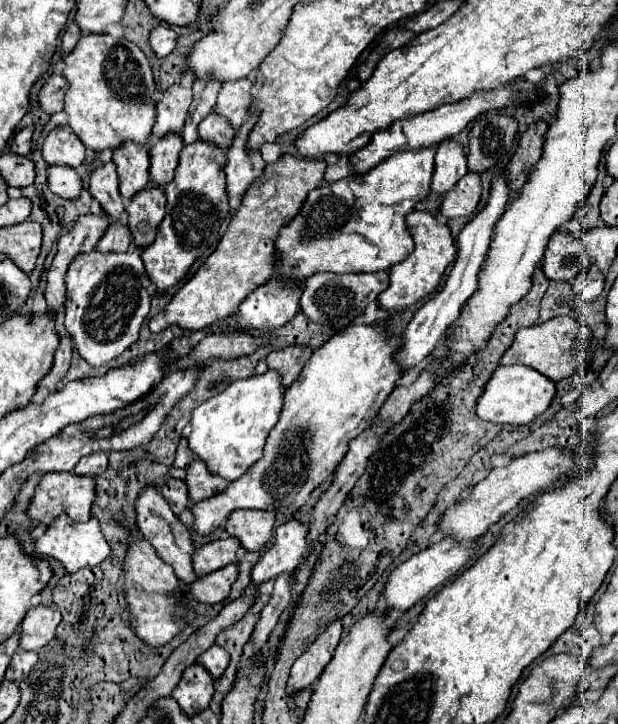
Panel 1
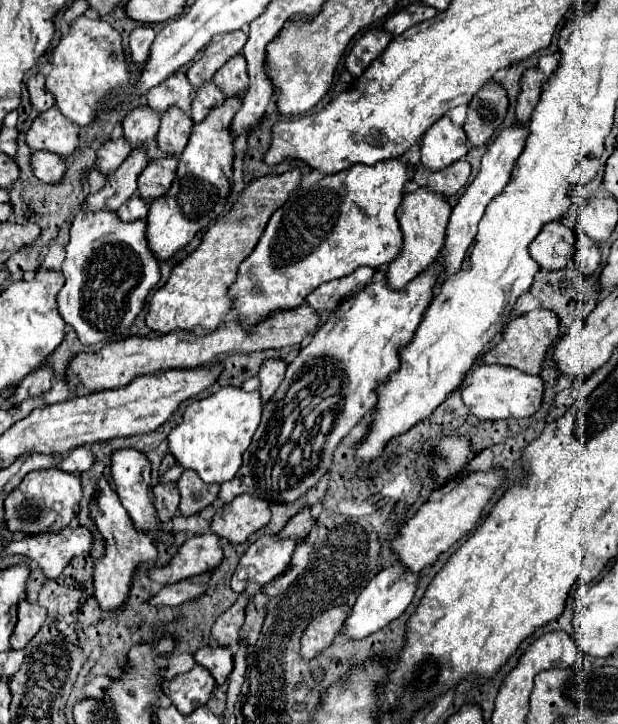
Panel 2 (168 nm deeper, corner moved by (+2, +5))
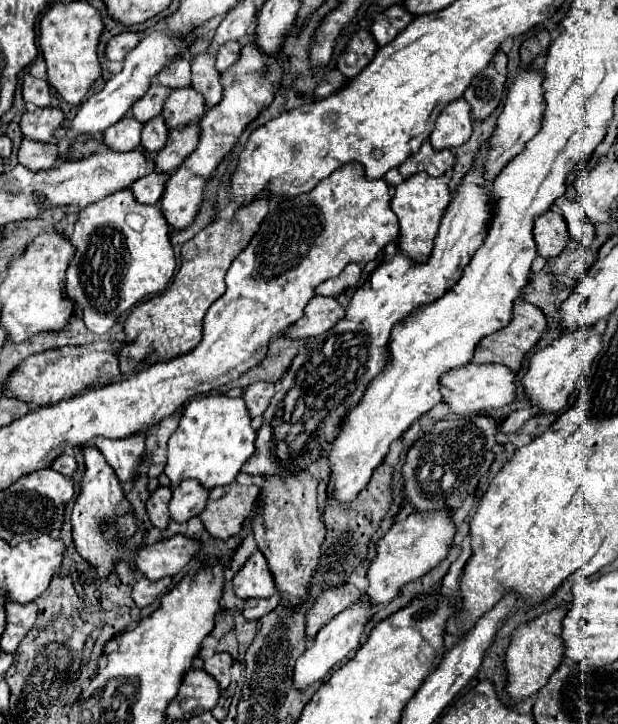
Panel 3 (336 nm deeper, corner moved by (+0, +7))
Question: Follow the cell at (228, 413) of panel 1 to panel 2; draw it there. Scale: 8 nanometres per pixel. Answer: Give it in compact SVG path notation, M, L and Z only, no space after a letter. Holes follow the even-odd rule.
M224 387L206 399L194 401L186 407L182 423L168 435L170 453L184 469L194 469L204 483L226 483L234 479L242 465L242 453L260 425L262 409L260 391L248 393L238 387Z

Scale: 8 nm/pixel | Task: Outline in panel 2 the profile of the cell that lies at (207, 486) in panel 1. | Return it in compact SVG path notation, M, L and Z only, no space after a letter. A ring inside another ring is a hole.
M184 471L182 477L178 479L178 489L180 489L180 513L182 515L194 515L198 511L202 511L204 507L212 505L220 485L208 485L202 483L200 477L196 475L196 471Z

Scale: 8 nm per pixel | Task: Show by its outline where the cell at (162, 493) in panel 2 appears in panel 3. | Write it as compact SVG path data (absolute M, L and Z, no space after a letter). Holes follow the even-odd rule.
M158 487L150 499L146 501L146 511L148 517L152 521L154 527L158 527L160 531L164 531L168 527L170 515L168 515L168 501L172 497L172 489L170 487Z

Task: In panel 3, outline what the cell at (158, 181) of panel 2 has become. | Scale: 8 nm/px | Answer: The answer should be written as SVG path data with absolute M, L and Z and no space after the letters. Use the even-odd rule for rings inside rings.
M198 123L182 125L182 129L172 129L164 149L160 149L154 155L156 171L168 173L168 175L174 173L182 165L186 155L190 155L194 151L194 147L198 145L198 135L200 135Z

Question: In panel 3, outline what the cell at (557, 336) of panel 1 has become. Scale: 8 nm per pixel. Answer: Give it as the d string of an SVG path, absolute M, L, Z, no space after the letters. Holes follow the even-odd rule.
M516 301L510 325L506 325L504 329L492 333L490 337L484 337L478 343L478 349L474 353L472 363L500 363L500 365L506 365L508 369L512 369L514 373L518 373L524 355L536 345L536 341L542 337L544 329L546 329L546 317L544 317L544 313L538 307L530 305L530 303L524 303L524 301L518 303Z

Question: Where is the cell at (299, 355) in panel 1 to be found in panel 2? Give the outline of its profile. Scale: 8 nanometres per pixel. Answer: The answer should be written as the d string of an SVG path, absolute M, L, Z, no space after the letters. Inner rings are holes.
M268 359L264 363L264 367L260 369L258 377L260 377L260 393L262 393L262 399L268 401L276 389L280 387L280 383L284 381L284 373L286 373L286 367L288 363L284 359Z

